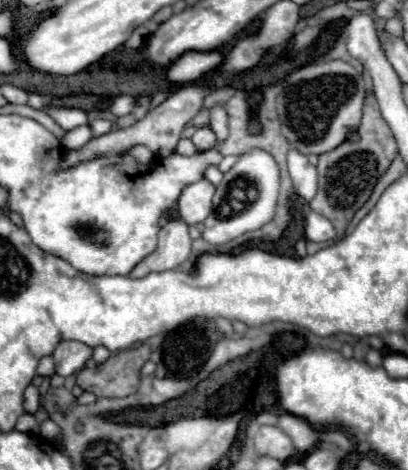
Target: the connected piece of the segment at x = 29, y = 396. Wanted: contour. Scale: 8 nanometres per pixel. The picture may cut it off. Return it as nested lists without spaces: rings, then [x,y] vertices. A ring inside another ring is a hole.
[[[28,386],[24,392],[24,412],[34,414],[40,408],[40,392],[36,386]]]

